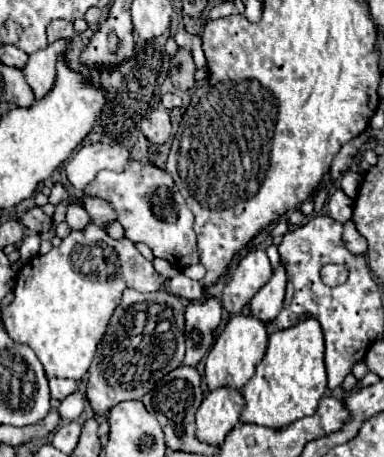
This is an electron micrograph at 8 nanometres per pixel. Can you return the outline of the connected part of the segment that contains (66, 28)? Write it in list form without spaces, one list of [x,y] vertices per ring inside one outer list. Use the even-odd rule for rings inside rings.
[[[51,21],[49,27],[47,27],[47,41],[49,43],[55,43],[59,39],[73,39],[75,31],[73,31],[73,25],[71,23],[65,23],[65,21]]]

